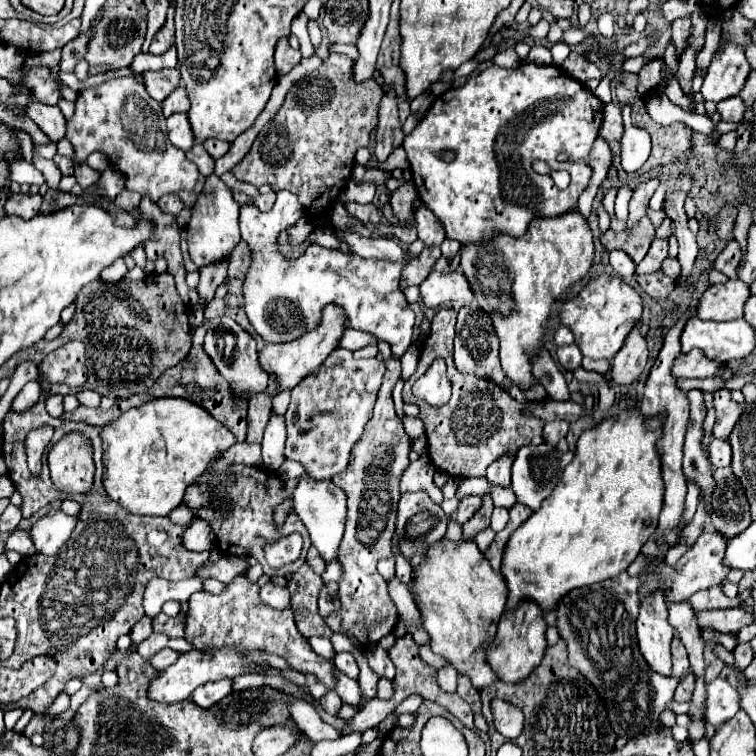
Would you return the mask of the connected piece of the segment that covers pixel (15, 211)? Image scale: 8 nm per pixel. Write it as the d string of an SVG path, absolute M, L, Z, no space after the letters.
M13 195L5 203L5 215L17 215L21 219L31 219L41 207L41 195Z

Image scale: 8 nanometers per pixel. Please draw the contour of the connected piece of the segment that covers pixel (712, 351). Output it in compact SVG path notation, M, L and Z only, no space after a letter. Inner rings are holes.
M689 317L681 333L681 353L701 349L707 359L731 361L747 357L755 347L755 329L745 319L733 321L701 321Z

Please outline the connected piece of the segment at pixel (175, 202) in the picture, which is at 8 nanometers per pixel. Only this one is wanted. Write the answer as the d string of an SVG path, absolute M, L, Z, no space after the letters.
M169 193L169 197L161 197L161 201L157 203L159 205L159 209L163 211L163 213L171 213L171 215L179 215L181 213L181 209L183 209L183 205L181 205L181 199L179 197L173 197L173 193Z

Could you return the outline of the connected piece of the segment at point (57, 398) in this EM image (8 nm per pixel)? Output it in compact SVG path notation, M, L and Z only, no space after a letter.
M51 395L45 401L45 409L51 417L59 417L63 413L63 395Z

